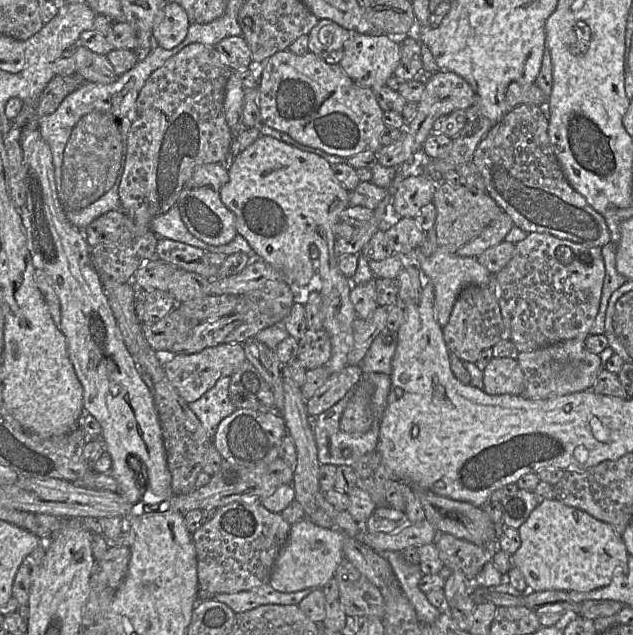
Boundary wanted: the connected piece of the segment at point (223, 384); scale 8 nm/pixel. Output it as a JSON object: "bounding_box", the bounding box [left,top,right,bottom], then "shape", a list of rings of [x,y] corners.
{"bounding_box":[188,376,236,440],"shape":[[[230,376],[220,378],[198,400],[188,403],[212,440],[220,422],[236,410],[229,398],[230,382]]]}

